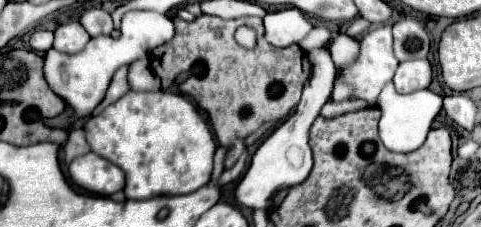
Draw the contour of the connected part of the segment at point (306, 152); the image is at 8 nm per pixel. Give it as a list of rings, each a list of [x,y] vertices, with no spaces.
[[[316,48],[316,50],[308,52],[308,60],[312,64],[312,76],[306,82],[306,86],[308,84],[310,86],[304,88],[302,100],[296,106],[296,112],[290,116],[292,120],[288,118],[286,122],[282,122],[254,152],[244,178],[240,180],[240,184],[234,190],[234,198],[240,206],[246,206],[250,210],[268,210],[276,192],[280,192],[282,188],[302,184],[312,170],[312,150],[308,144],[308,132],[310,132],[312,122],[320,114],[320,108],[326,104],[326,100],[330,100],[330,92],[332,92],[332,86],[336,80],[336,66],[330,58],[328,48]]]

